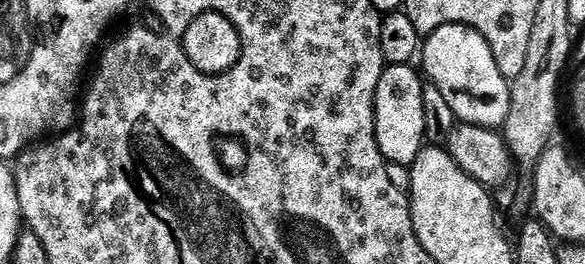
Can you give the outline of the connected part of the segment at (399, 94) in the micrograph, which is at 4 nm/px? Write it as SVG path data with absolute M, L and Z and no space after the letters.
M412 64L407 66L389 65L382 72L382 80L378 80L378 92L376 93L376 139L378 140L378 148L382 152L384 161L393 167L411 167L426 145L425 130L427 126L423 108L423 90L426 82L418 73L418 70L418 75L416 75L414 67L415 65Z

